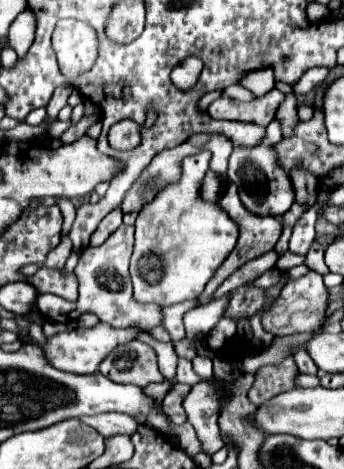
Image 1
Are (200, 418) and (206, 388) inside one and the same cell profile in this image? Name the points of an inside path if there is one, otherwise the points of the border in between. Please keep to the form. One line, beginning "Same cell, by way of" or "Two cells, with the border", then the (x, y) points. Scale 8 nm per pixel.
Same cell, by way of (195, 411)

